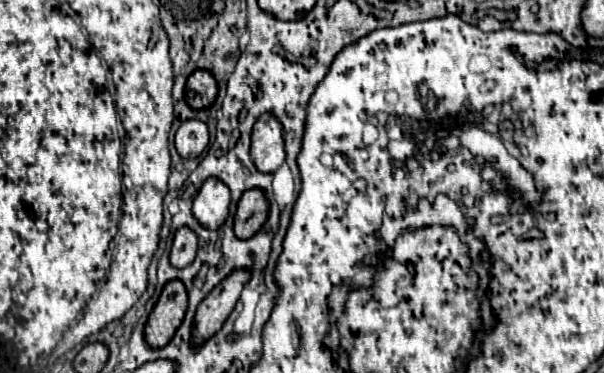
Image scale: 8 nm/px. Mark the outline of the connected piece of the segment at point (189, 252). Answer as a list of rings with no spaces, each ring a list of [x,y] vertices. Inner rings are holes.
[[[180,227],[172,243],[170,263],[174,267],[186,267],[194,261],[196,251],[198,251],[198,235],[190,227]]]

